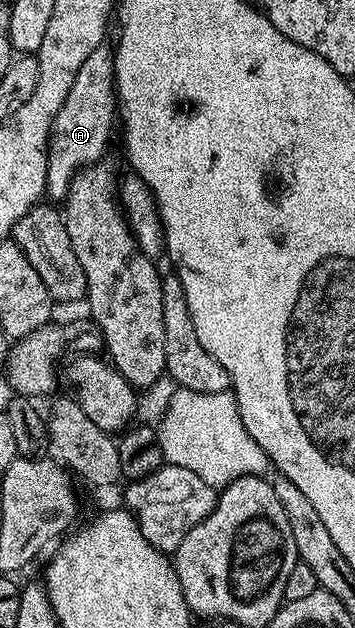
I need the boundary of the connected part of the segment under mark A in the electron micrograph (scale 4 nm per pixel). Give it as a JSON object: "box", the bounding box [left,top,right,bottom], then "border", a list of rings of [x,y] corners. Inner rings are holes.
{"box":[47,45,117,200],"border":[[[102,45],[82,61],[82,69],[78,69],[78,77],[74,77],[74,85],[70,85],[70,93],[66,93],[66,101],[62,101],[62,109],[58,109],[52,122],[52,135],[48,138],[47,194],[53,195],[53,200],[63,200],[77,174],[105,158],[112,122],[115,124],[117,119],[114,51],[111,46]]]}

